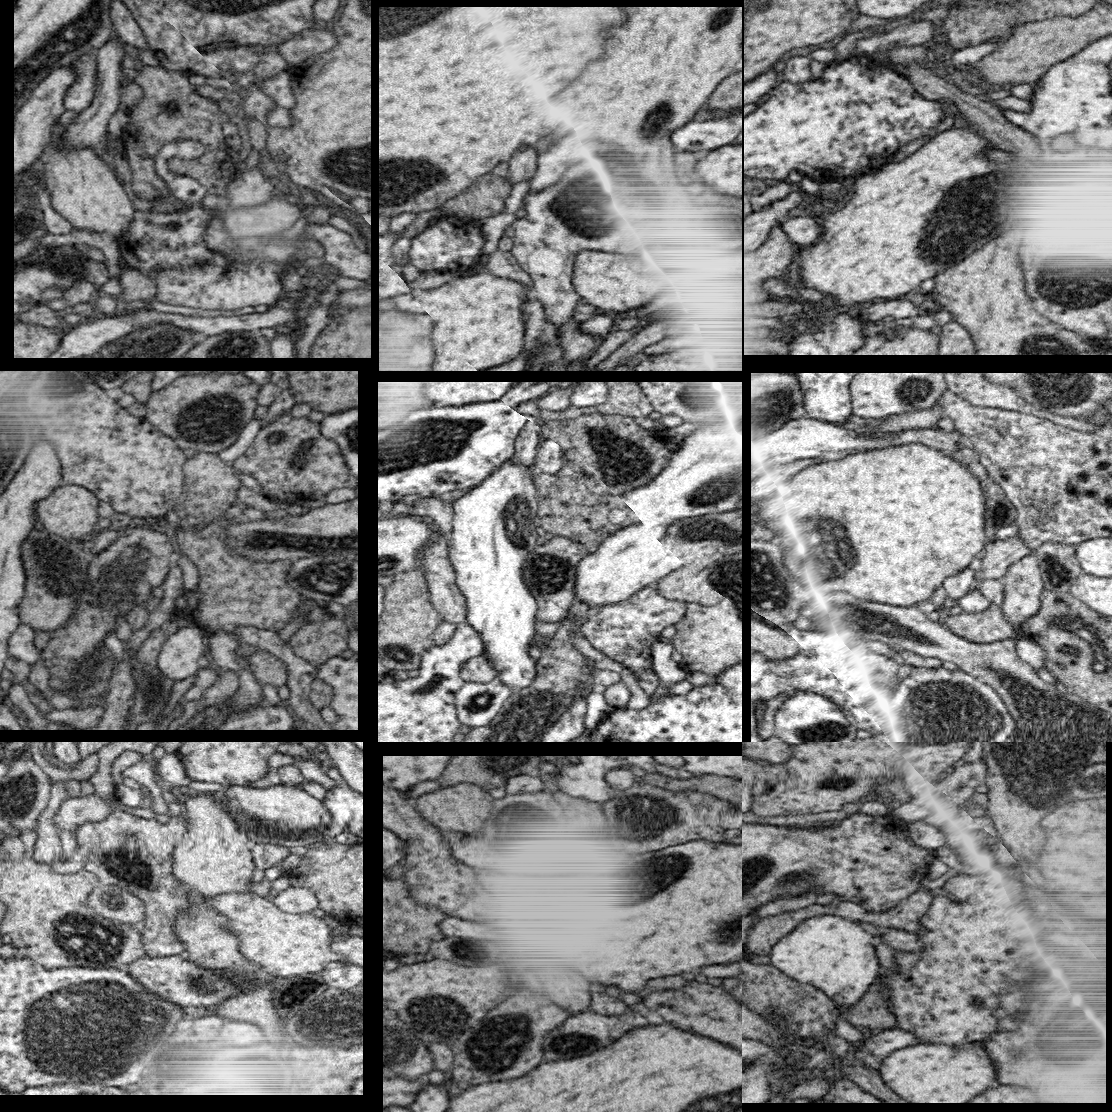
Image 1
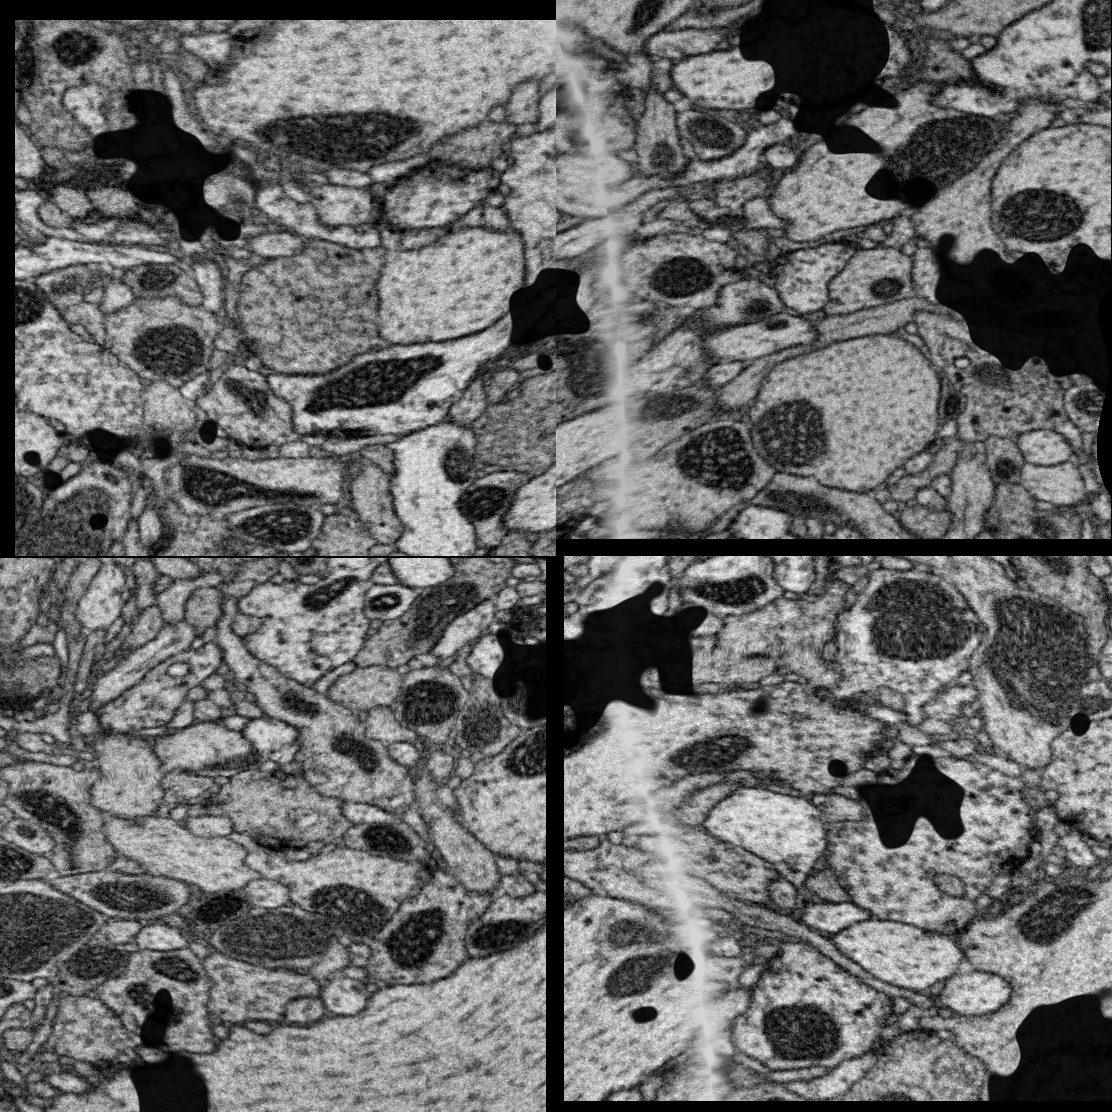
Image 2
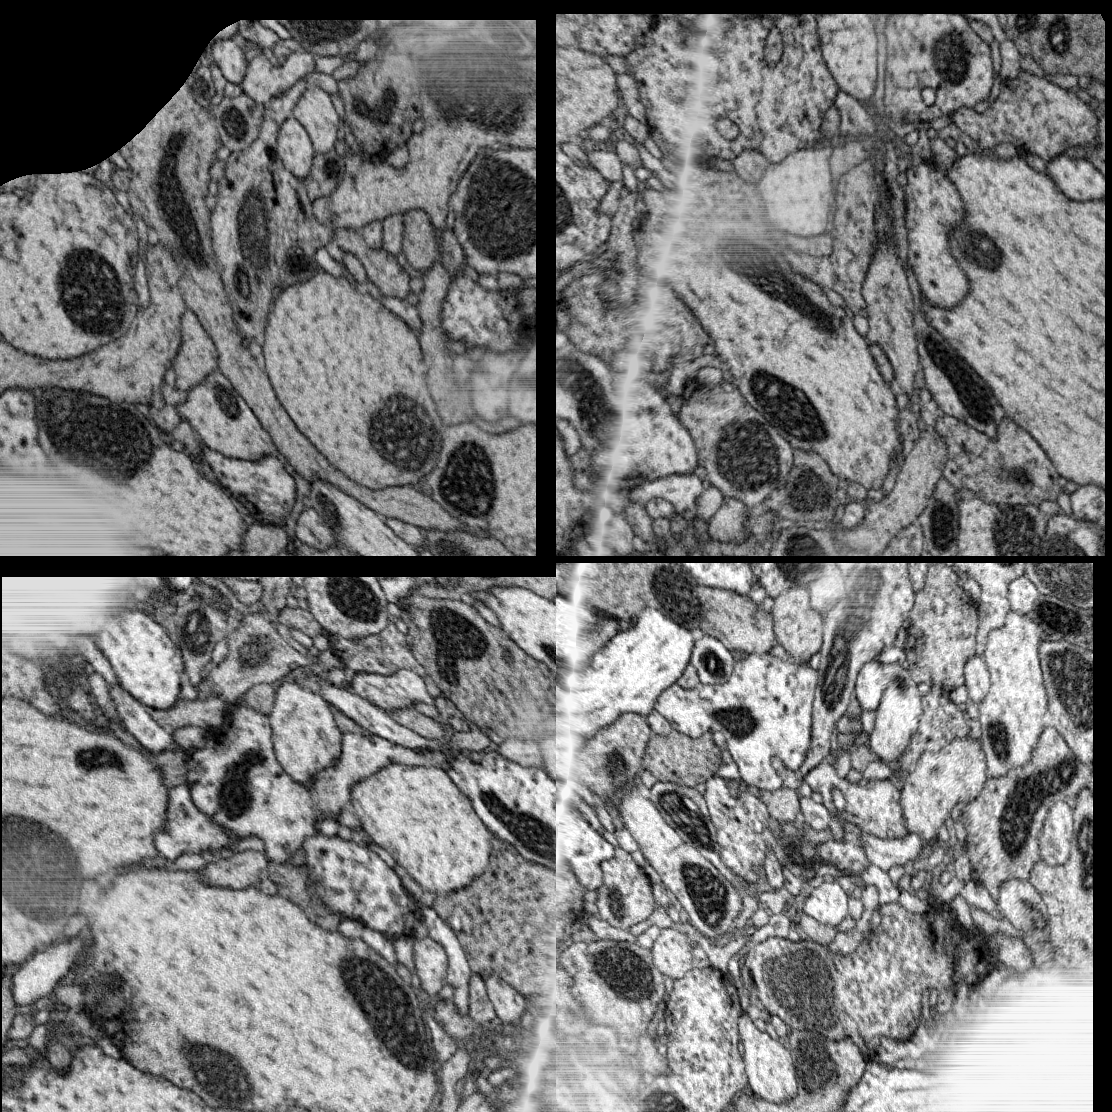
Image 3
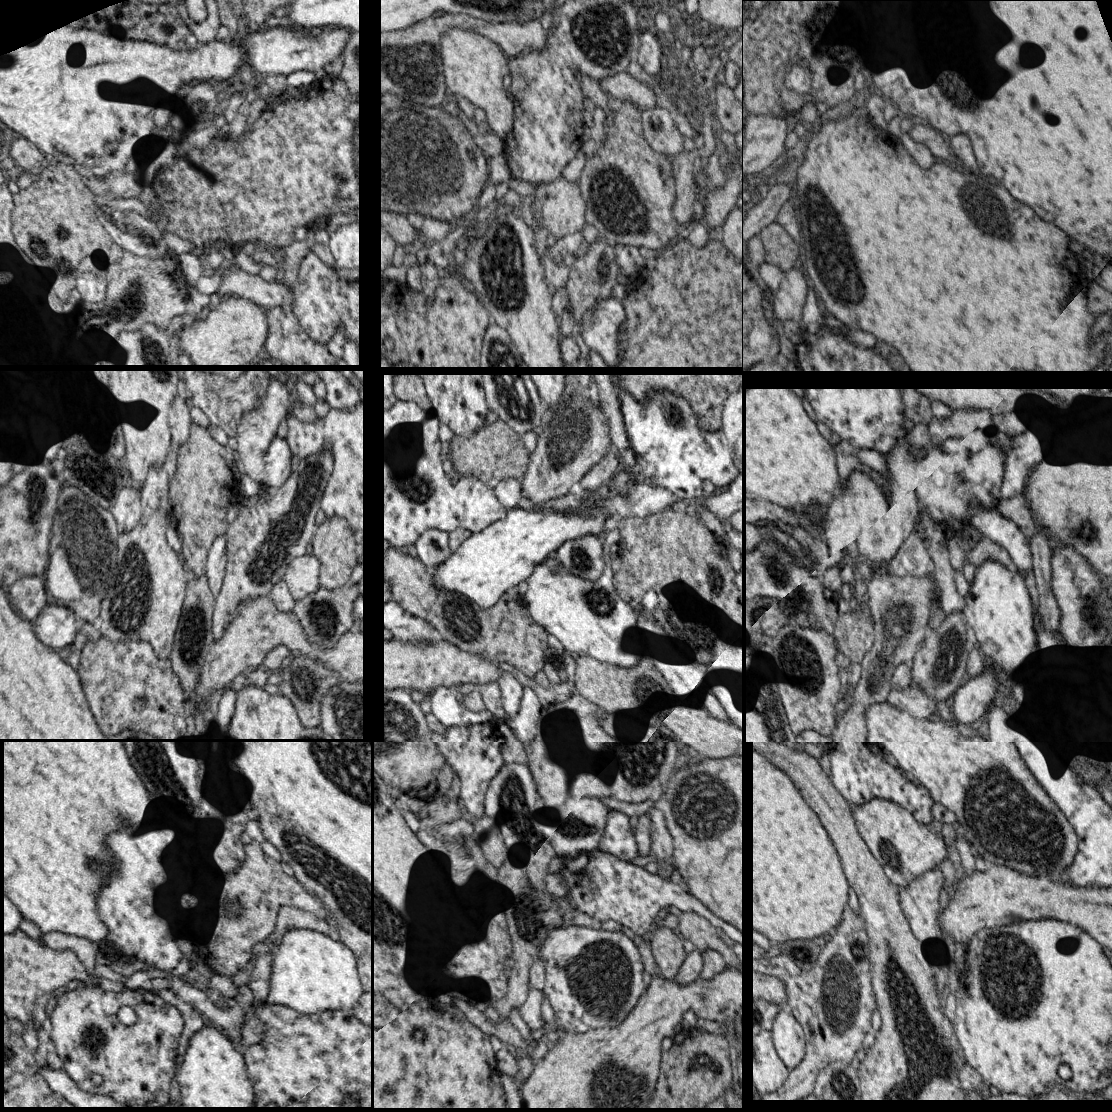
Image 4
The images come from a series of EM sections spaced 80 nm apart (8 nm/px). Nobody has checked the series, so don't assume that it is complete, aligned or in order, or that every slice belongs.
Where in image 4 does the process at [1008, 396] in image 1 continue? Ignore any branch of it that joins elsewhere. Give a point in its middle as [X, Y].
[920, 904]

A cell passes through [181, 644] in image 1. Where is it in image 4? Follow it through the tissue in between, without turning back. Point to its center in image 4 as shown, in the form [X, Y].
[350, 246]

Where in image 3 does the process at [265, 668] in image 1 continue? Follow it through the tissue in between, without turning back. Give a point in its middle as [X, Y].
[782, 803]

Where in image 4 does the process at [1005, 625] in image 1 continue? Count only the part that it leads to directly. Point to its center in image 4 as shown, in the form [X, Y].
[668, 950]

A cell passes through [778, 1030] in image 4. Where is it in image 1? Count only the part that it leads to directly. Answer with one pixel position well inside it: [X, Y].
[1107, 558]

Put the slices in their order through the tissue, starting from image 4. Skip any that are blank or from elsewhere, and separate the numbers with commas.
4, 3, 2, 1

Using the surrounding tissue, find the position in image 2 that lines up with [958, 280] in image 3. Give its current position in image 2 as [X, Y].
[612, 948]

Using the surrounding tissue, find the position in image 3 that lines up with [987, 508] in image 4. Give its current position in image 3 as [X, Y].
[194, 764]

